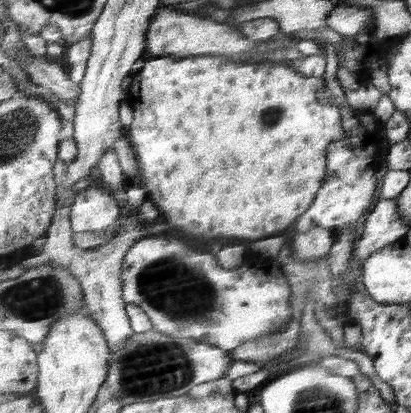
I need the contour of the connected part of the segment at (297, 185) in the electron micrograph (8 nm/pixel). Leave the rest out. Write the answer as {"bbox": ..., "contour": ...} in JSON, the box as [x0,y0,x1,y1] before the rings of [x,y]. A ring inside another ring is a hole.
{"bbox":[126,55,349,240],"contour":[[[224,55],[215,56],[201,56],[201,58],[183,58],[183,60],[177,60],[177,58],[153,58],[153,60],[147,61],[144,67],[134,75],[133,84],[129,90],[126,97],[126,101],[134,109],[135,119],[132,125],[129,127],[129,138],[134,144],[135,150],[137,151],[139,160],[141,160],[141,168],[145,170],[142,172],[142,177],[144,185],[146,186],[146,191],[149,197],[157,202],[157,206],[161,208],[163,214],[167,214],[167,218],[177,226],[177,228],[183,228],[189,236],[195,236],[195,238],[205,238],[205,240],[223,240],[223,238],[237,238],[237,240],[263,240],[263,238],[269,238],[269,236],[275,236],[277,232],[283,233],[287,230],[291,224],[297,222],[299,216],[303,216],[309,209],[311,205],[317,200],[317,195],[321,190],[321,187],[325,186],[325,177],[328,176],[328,166],[327,166],[327,150],[329,150],[329,144],[335,142],[336,140],[349,140],[349,132],[344,127],[344,118],[342,116],[342,110],[337,106],[337,103],[331,102],[331,104],[321,104],[321,98],[319,98],[319,93],[321,89],[327,87],[325,77],[318,76],[307,76],[302,72],[299,72],[297,68],[289,66],[286,61],[281,62],[265,62],[265,63],[254,63],[246,64],[242,62],[229,62],[229,60],[223,60]]]}

